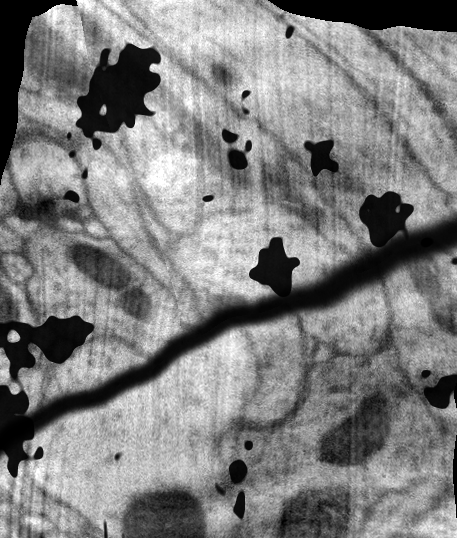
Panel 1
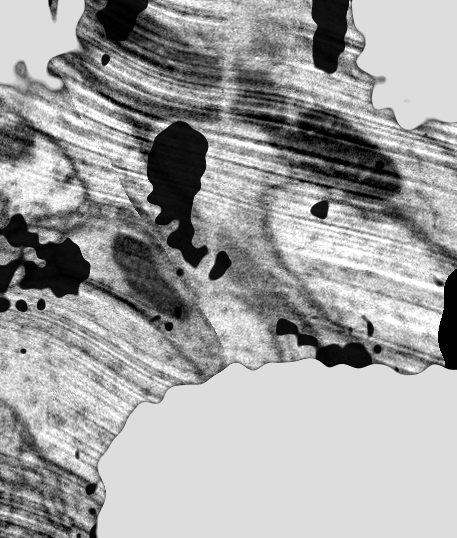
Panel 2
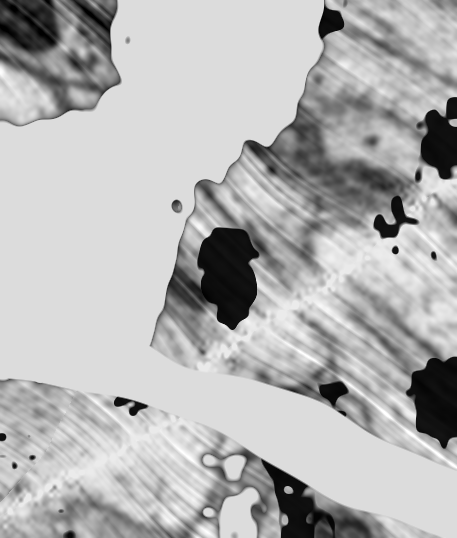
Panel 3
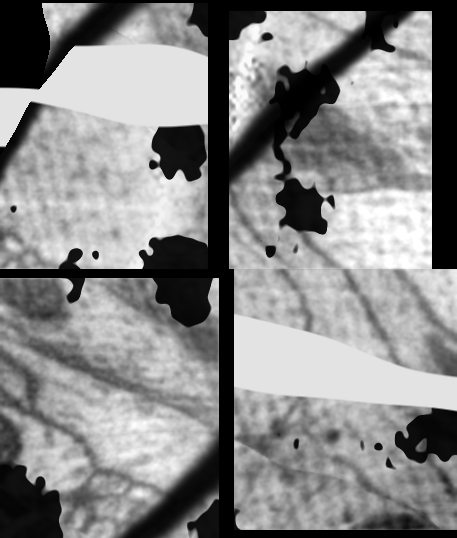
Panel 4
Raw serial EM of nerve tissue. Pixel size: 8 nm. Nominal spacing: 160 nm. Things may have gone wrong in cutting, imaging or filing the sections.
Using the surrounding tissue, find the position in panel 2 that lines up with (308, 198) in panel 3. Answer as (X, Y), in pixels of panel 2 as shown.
(294, 168)

